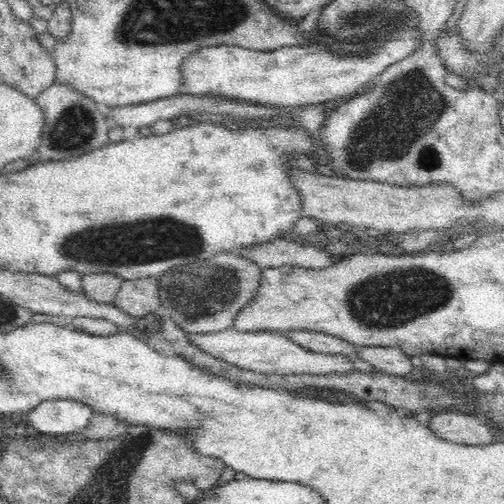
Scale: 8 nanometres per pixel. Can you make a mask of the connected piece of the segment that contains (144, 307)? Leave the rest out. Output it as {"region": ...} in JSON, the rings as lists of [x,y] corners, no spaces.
{"region":[[[156,277],[125,280],[114,305],[136,318],[160,313],[160,286]]]}

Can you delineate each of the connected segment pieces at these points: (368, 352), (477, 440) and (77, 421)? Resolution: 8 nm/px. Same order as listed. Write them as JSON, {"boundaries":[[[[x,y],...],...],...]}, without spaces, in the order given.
{"boundaries":[[[[355,345],[357,354],[364,362],[369,362],[382,373],[404,377],[412,370],[410,356],[396,347]]],[[[458,409],[435,414],[428,421],[428,427],[450,442],[467,445],[494,442],[492,425],[486,425],[476,415]]],[[[48,400],[26,412],[29,429],[44,435],[67,435],[88,426],[95,412],[77,400]]]]}

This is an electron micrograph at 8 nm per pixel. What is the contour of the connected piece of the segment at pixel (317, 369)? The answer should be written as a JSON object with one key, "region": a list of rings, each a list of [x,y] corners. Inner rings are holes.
{"region":[[[234,327],[226,328],[214,333],[188,333],[188,341],[202,349],[210,356],[223,360],[240,369],[264,374],[348,374],[355,372],[354,357],[344,354],[322,354],[312,352],[307,346],[300,346],[292,342],[284,334],[272,331],[244,332]]]}

